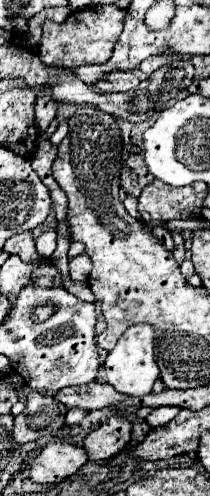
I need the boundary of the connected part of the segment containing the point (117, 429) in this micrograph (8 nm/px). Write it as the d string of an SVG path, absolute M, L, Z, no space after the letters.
M112 414L104 426L96 428L84 438L84 448L90 460L106 460L118 454L130 440L132 422L124 416Z

